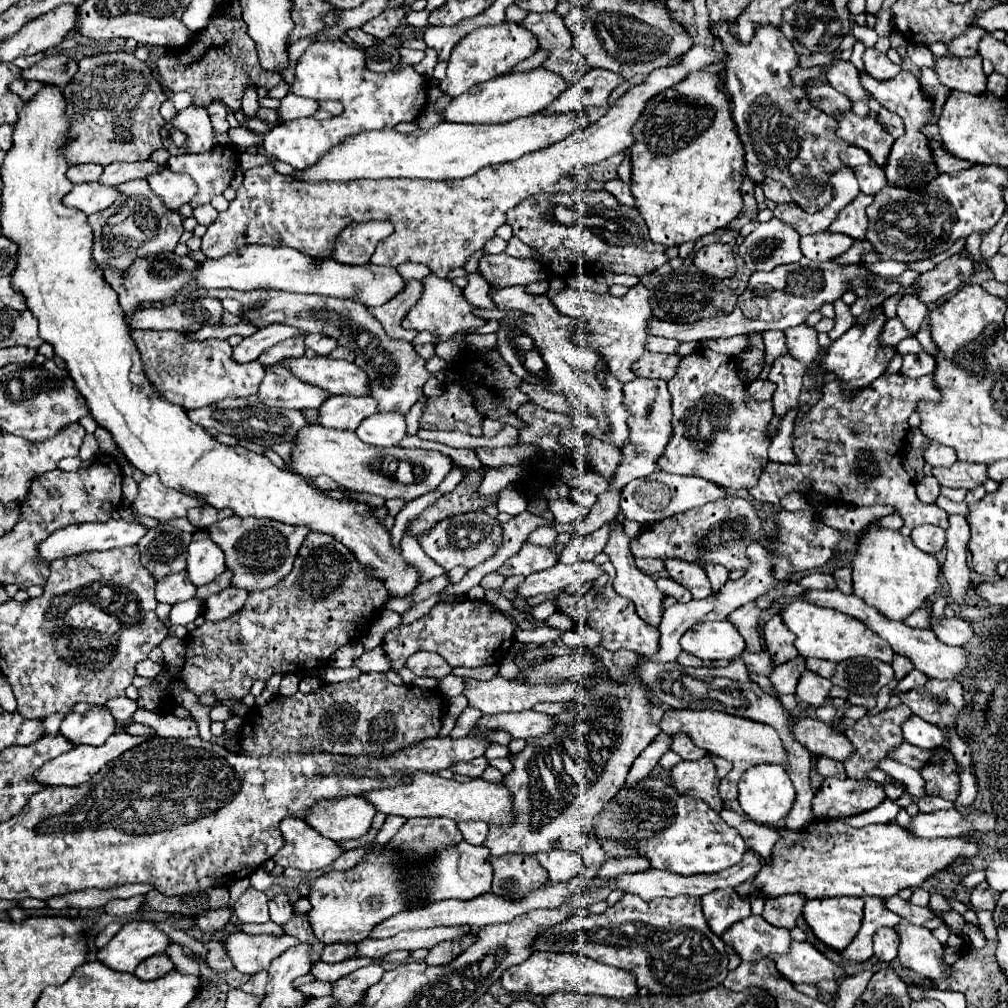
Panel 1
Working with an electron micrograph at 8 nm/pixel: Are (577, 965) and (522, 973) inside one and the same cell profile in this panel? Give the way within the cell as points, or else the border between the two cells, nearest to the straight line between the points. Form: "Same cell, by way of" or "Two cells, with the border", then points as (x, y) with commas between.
Same cell, by way of (548, 985), (535, 984)

